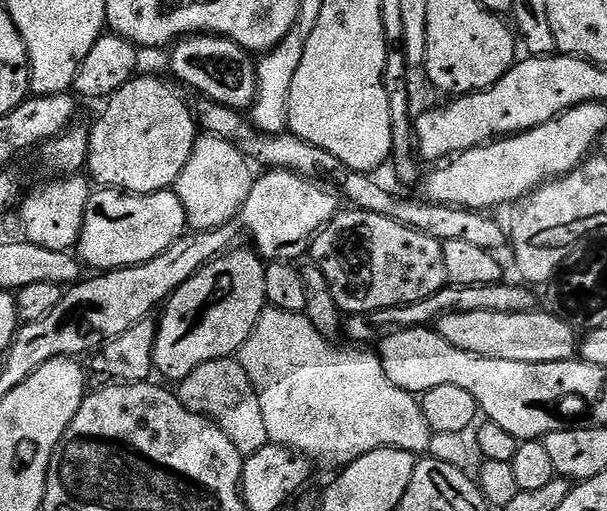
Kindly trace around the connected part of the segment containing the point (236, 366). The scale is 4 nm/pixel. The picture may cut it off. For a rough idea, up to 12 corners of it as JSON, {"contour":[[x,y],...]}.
{"contour":[[239,359],[202,364],[177,385],[244,456],[269,445]]}

